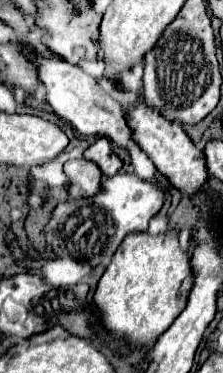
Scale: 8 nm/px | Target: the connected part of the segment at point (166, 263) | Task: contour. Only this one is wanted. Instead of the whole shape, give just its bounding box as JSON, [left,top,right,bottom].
[94,232,192,348]

